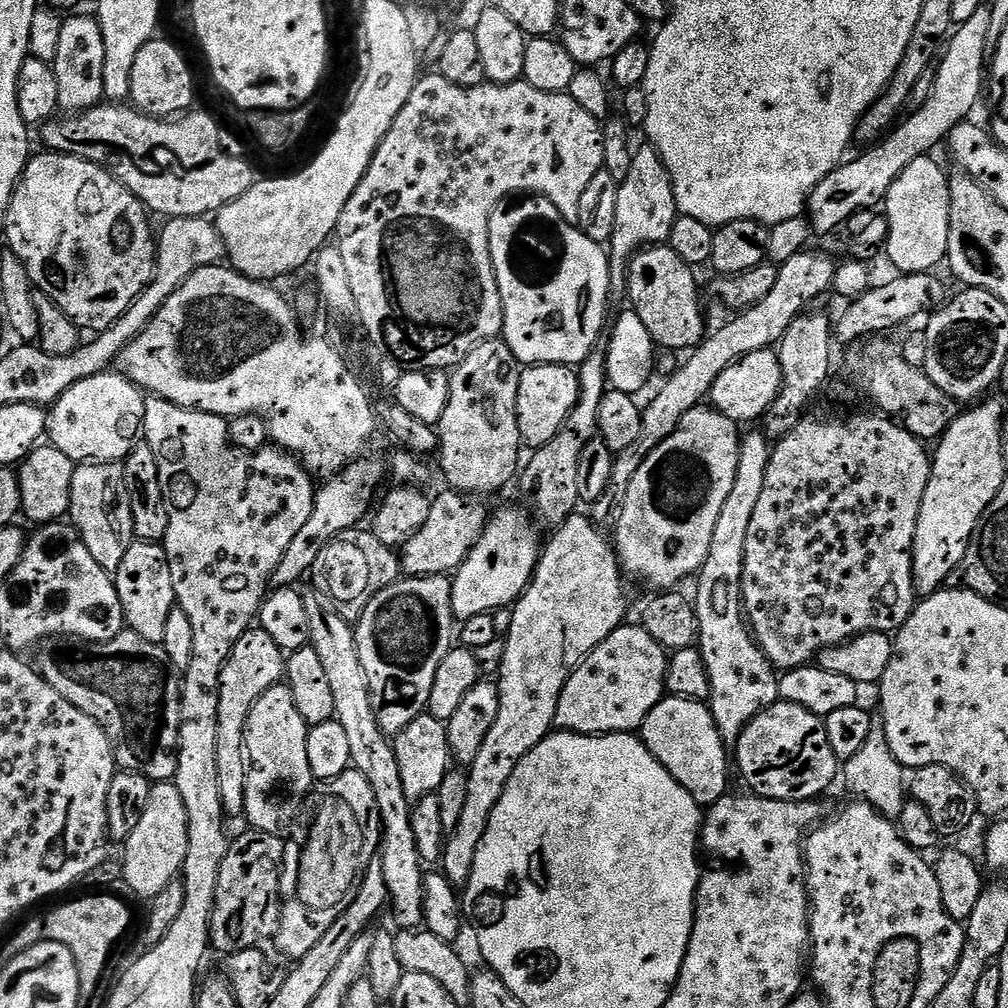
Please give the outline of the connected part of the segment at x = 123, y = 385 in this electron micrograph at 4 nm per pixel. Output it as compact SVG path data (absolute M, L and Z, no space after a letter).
M109 370L94 378L82 378L82 382L74 382L74 386L70 386L70 390L66 390L56 399L56 403L51 405L50 411L47 413L47 439L52 439L49 440L51 447L62 450L62 454L66 454L66 458L77 462L123 461L125 456L132 453L144 427L145 399L145 393L141 389L115 371Z

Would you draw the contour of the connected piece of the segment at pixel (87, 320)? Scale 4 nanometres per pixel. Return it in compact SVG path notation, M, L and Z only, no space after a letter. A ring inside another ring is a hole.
M51 150L41 151L41 156L33 155L29 159L28 165L25 166L23 174L20 175L20 181L16 184L16 189L12 195L12 201L6 214L6 226L2 229L2 236L8 239L7 247L18 258L22 258L22 266L26 266L26 274L30 274L33 285L39 291L42 291L57 304L62 311L75 322L77 328L87 330L92 328L93 333L106 330L122 314L126 314L129 306L142 294L142 290L152 281L152 274L156 266L156 241L154 239L154 228L148 225L150 219L140 199L130 191L125 184L121 184L112 173L100 168L94 162L83 160L81 156L67 156L64 152L54 152Z

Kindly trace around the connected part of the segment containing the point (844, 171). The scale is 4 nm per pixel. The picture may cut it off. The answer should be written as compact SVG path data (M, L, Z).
M985 6L966 22L955 25L935 65L933 89L921 108L909 111L879 143L869 147L872 148L869 152L862 153L857 160L852 160L849 164L844 162L833 167L832 171L822 178L822 182L818 182L818 186L810 194L806 209L813 233L823 234L834 230L856 212L879 209L890 186L894 186L894 178L898 178L898 174L902 174L902 170L906 170L906 166L910 166L914 158L935 153L935 148L947 141L955 126L972 116L971 112L980 100L980 92L982 96L986 88L991 13L991 7Z

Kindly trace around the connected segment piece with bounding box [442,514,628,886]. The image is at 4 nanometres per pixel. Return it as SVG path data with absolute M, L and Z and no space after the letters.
M580 515L567 516L553 531L556 533L549 540L547 537L536 570L532 573L532 580L512 608L512 621L506 637L506 658L498 673L498 683L502 689L498 719L494 721L490 734L486 734L486 742L482 742L478 758L474 758L467 769L466 806L462 809L462 818L458 818L458 826L444 841L442 871L451 884L463 886L468 883L470 870L474 866L474 854L478 854L478 842L482 842L482 834L486 834L486 822L490 822L490 814L494 814L494 806L498 806L498 798L502 798L502 790L506 790L510 774L514 774L514 766L518 766L518 762L522 762L522 758L530 754L530 750L534 750L534 746L538 746L538 742L545 740L553 731L558 698L571 678L572 671L615 628L625 623L628 596L624 593L626 576L622 571L622 561L613 541L609 537L607 540L600 533L603 531L587 515Z

